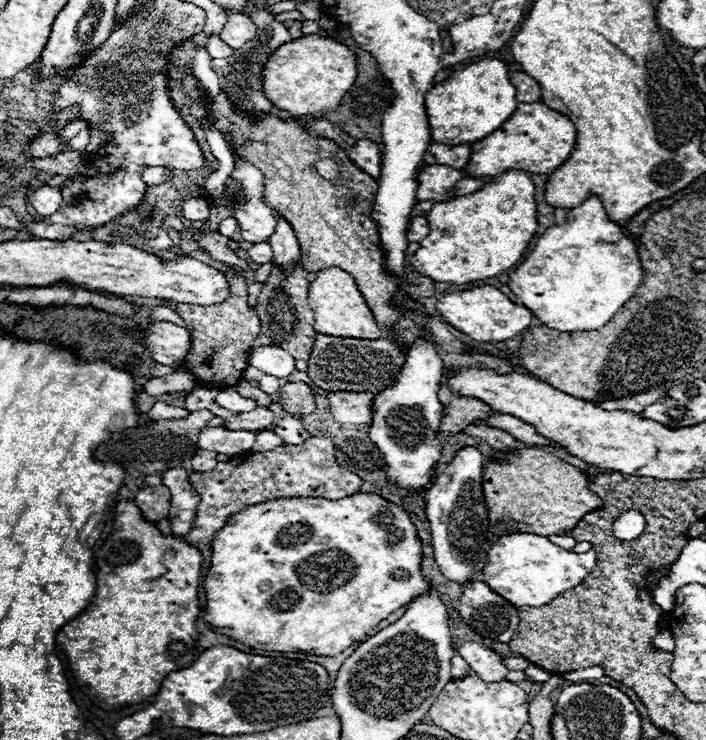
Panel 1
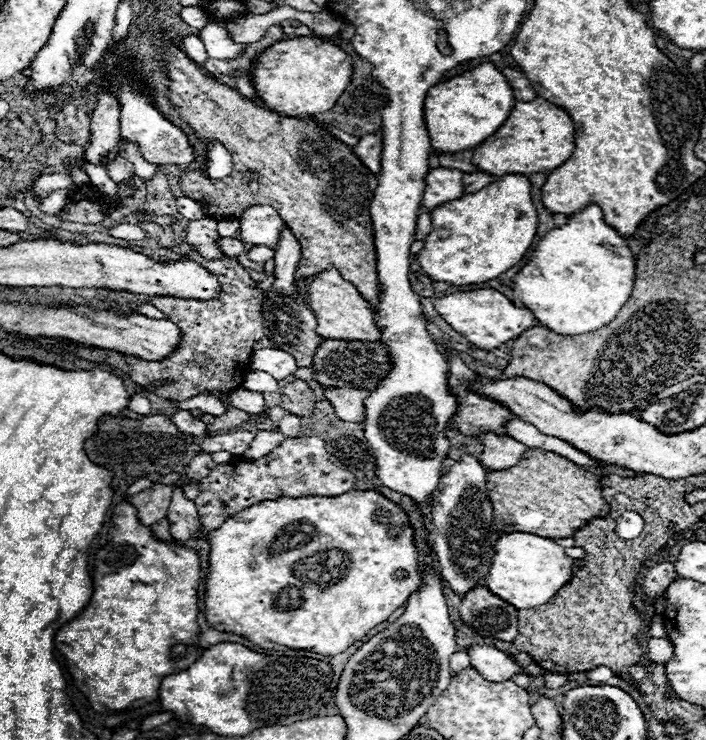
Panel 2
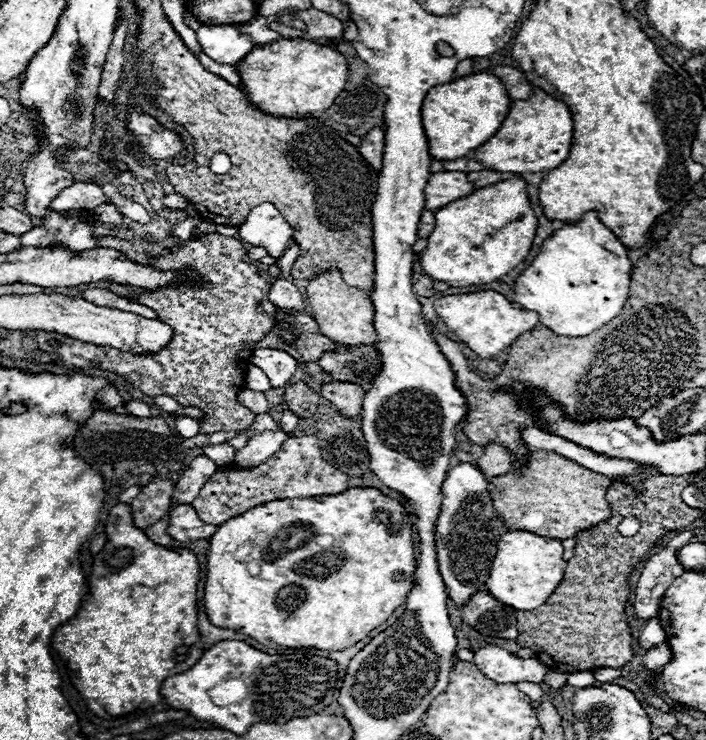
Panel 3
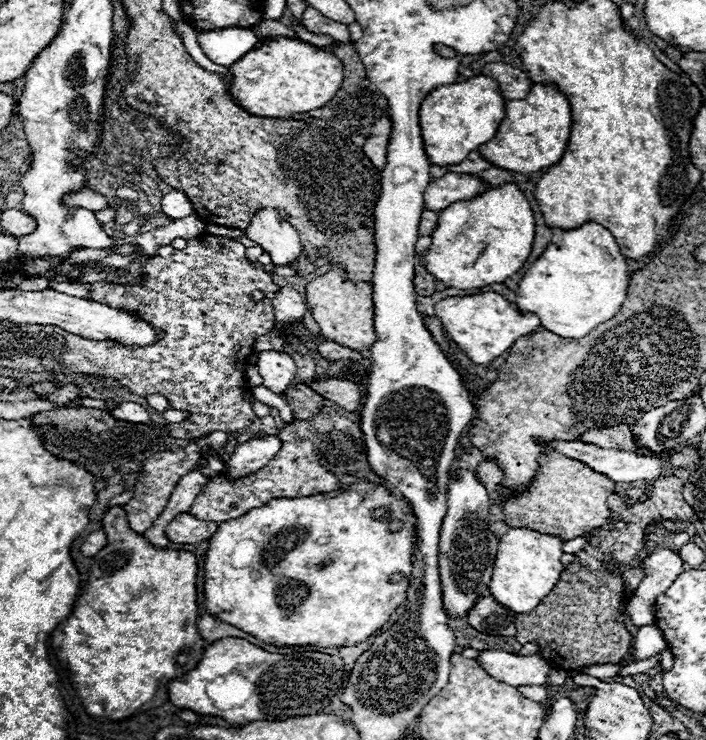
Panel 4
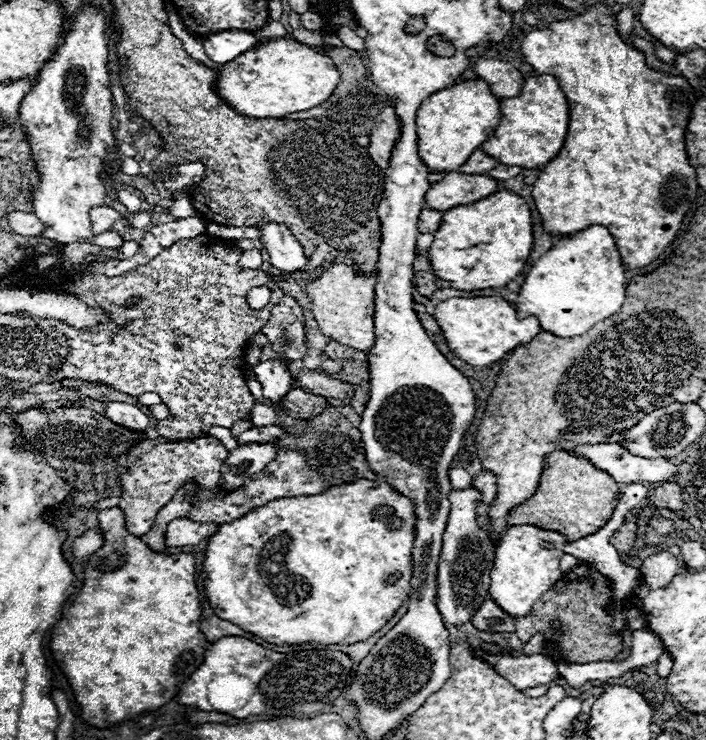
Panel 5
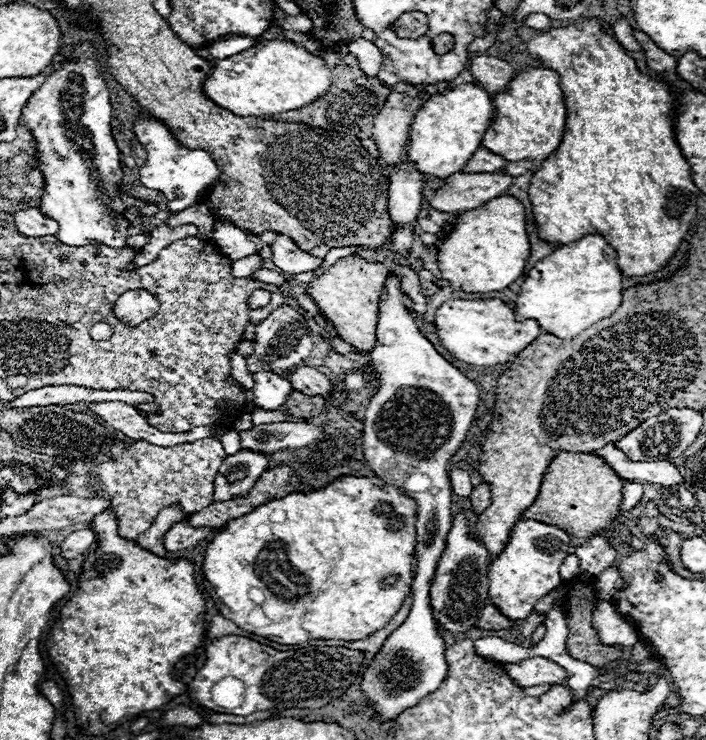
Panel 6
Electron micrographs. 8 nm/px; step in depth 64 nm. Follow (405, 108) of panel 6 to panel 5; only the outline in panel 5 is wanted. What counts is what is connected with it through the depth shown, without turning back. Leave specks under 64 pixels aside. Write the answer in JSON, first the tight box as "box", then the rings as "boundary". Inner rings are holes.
{"box":[368,106,402,168],"boundary":[[[386,106],[384,112],[380,112],[380,116],[376,116],[374,120],[368,146],[368,154],[372,156],[372,160],[376,160],[380,168],[388,168],[396,142],[400,138],[400,130],[402,124],[394,112],[394,106]]]}

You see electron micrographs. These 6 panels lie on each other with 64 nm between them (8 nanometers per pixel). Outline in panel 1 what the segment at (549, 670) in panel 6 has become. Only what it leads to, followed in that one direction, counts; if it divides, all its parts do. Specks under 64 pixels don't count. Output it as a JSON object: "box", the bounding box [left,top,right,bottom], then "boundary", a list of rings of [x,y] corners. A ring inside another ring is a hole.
{"box":[456,642,510,682],"boundary":[[[466,642],[456,652],[468,662],[472,672],[476,672],[484,682],[500,682],[510,672],[504,664],[504,658],[484,644]]]}

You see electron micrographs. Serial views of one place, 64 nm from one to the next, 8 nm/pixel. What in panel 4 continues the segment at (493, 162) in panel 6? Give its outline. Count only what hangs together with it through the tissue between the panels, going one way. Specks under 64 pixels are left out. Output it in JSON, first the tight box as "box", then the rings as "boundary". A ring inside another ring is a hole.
{"box":[450,150,492,174],"boundary":[[[476,150],[470,152],[470,156],[466,160],[462,160],[460,164],[450,166],[450,172],[464,172],[464,174],[476,174],[476,172],[484,172],[492,168],[492,164],[488,164],[488,160],[484,160]]]}

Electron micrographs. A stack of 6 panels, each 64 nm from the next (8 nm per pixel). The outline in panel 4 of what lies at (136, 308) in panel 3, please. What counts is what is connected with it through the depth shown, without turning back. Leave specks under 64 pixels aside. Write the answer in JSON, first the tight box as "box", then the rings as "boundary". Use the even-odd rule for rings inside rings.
{"box":[48,282,88,298],"boundary":[[[50,282],[48,288],[70,294],[70,296],[78,296],[78,298],[88,296],[88,284],[80,284],[80,282]]]}

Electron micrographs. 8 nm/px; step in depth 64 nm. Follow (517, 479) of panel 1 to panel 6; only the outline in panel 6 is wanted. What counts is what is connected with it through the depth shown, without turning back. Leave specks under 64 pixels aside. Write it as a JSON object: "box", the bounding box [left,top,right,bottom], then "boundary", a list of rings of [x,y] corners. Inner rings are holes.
{"box":[524,452,624,538],"boundary":[[[560,452],[548,466],[542,488],[534,504],[524,512],[524,520],[532,518],[544,524],[552,524],[576,538],[590,538],[608,528],[620,514],[624,480],[596,454]]]}

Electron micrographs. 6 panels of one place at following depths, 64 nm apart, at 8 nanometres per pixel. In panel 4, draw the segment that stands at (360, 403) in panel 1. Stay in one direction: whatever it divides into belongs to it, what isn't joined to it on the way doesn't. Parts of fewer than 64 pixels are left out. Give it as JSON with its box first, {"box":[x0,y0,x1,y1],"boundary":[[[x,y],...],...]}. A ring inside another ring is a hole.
{"box":[308,378,360,412],"boundary":[[[318,378],[308,382],[314,392],[320,392],[320,396],[340,404],[348,412],[356,412],[360,406],[360,390],[350,380],[336,380],[336,378]]]}

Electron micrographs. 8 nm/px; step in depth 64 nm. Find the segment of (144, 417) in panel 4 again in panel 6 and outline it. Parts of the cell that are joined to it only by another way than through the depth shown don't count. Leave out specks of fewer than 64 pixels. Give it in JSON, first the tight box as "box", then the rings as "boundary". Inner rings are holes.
{"box":[88,402,240,456],"boundary":[[[88,402],[88,410],[128,438],[146,440],[156,446],[178,446],[218,432],[216,426],[198,426],[188,432],[160,432],[148,424],[140,410],[126,402]],[[228,430],[228,432],[224,432],[224,434],[220,436],[220,440],[222,440],[222,446],[224,446],[224,450],[226,450],[228,456],[240,450],[240,436],[238,436],[236,430]]]}

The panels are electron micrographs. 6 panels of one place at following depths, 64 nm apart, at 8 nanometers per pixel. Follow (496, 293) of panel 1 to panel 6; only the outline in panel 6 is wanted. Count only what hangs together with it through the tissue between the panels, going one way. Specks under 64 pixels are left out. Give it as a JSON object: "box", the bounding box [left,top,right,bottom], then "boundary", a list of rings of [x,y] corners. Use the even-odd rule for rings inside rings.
{"box":[436,298,540,366],"boundary":[[[498,298],[490,300],[448,300],[436,310],[436,334],[440,344],[456,358],[472,366],[506,364],[512,356],[522,352],[532,340],[540,336],[536,320],[514,320],[514,310]]]}

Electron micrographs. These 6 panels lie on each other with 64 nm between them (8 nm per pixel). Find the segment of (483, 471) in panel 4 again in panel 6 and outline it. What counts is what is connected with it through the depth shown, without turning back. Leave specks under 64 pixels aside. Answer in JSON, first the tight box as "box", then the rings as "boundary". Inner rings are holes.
{"box":[470,482,490,516],"boundary":[[[482,482],[478,488],[474,488],[474,492],[470,494],[470,504],[472,504],[472,512],[476,516],[480,516],[488,504],[490,504],[490,492],[488,492],[488,486]]]}

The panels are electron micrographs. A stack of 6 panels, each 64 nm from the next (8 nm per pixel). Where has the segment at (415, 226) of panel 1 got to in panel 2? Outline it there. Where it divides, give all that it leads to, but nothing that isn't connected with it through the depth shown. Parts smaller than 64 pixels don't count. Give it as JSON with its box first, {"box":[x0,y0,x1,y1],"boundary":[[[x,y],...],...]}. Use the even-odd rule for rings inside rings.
{"box":[416,212,432,240],"boundary":[[[422,212],[422,214],[418,216],[418,224],[416,224],[416,240],[424,240],[430,232],[432,232],[430,212]]]}

